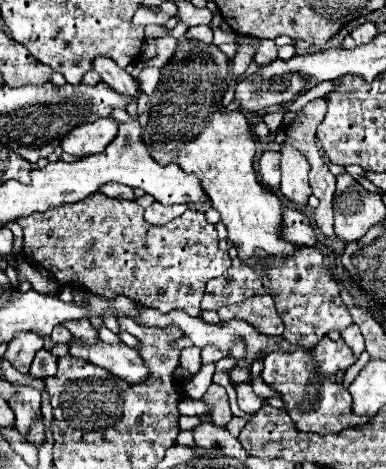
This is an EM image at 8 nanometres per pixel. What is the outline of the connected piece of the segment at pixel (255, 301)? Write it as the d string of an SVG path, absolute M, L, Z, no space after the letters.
M252 296L240 304L222 306L218 310L218 316L222 320L244 318L246 322L254 322L256 330L260 330L262 334L278 336L284 330L284 322L280 320L270 296Z

